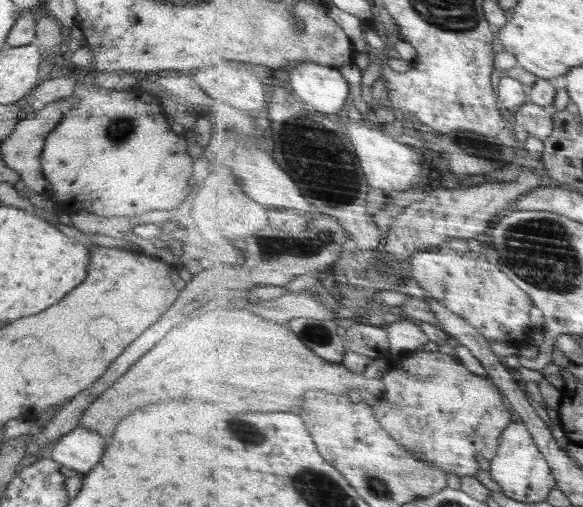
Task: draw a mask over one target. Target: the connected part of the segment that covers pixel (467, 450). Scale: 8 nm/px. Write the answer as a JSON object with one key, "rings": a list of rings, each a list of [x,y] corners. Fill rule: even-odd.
{"rings":[[[423,349],[412,356],[392,358],[390,373],[383,380],[386,393],[380,396],[376,405],[372,405],[376,418],[382,421],[394,439],[406,446],[406,450],[412,450],[425,463],[436,464],[448,473],[453,472],[460,479],[477,476],[477,472],[481,471],[478,463],[480,455],[490,462],[498,456],[504,432],[516,419],[516,412],[506,407],[505,395],[490,377],[472,373],[459,358],[440,351]]]}

